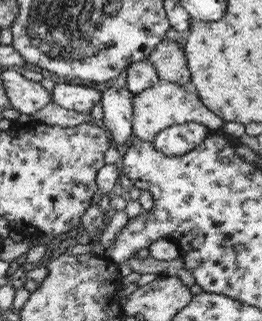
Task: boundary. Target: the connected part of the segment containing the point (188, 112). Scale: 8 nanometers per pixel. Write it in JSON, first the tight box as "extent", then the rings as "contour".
{"extent":[131,81,225,142],"contour":[[[159,81],[151,88],[139,92],[139,94],[133,96],[131,106],[131,136],[134,140],[141,142],[152,142],[161,130],[174,125],[197,123],[211,131],[219,130],[225,124],[223,120],[217,118],[216,114],[203,106],[194,90],[189,92],[187,88],[183,88],[179,84],[171,84],[171,82]]]}

